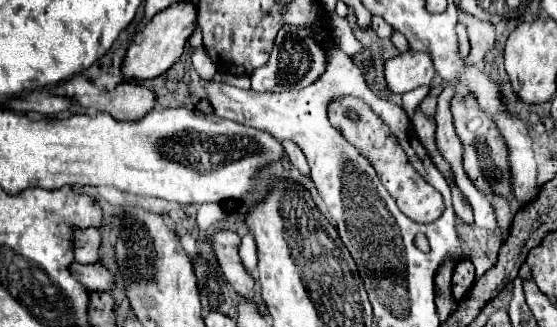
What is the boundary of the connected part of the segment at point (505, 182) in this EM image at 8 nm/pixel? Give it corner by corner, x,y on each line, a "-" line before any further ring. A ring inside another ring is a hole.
454,96
450,100
450,110
454,116
454,128
458,138
464,144
464,170
468,172
470,180
486,194
498,192
500,196
510,198
512,188
510,188
510,172
508,172
508,148
490,116
482,112
480,108
466,106
466,100
462,96

